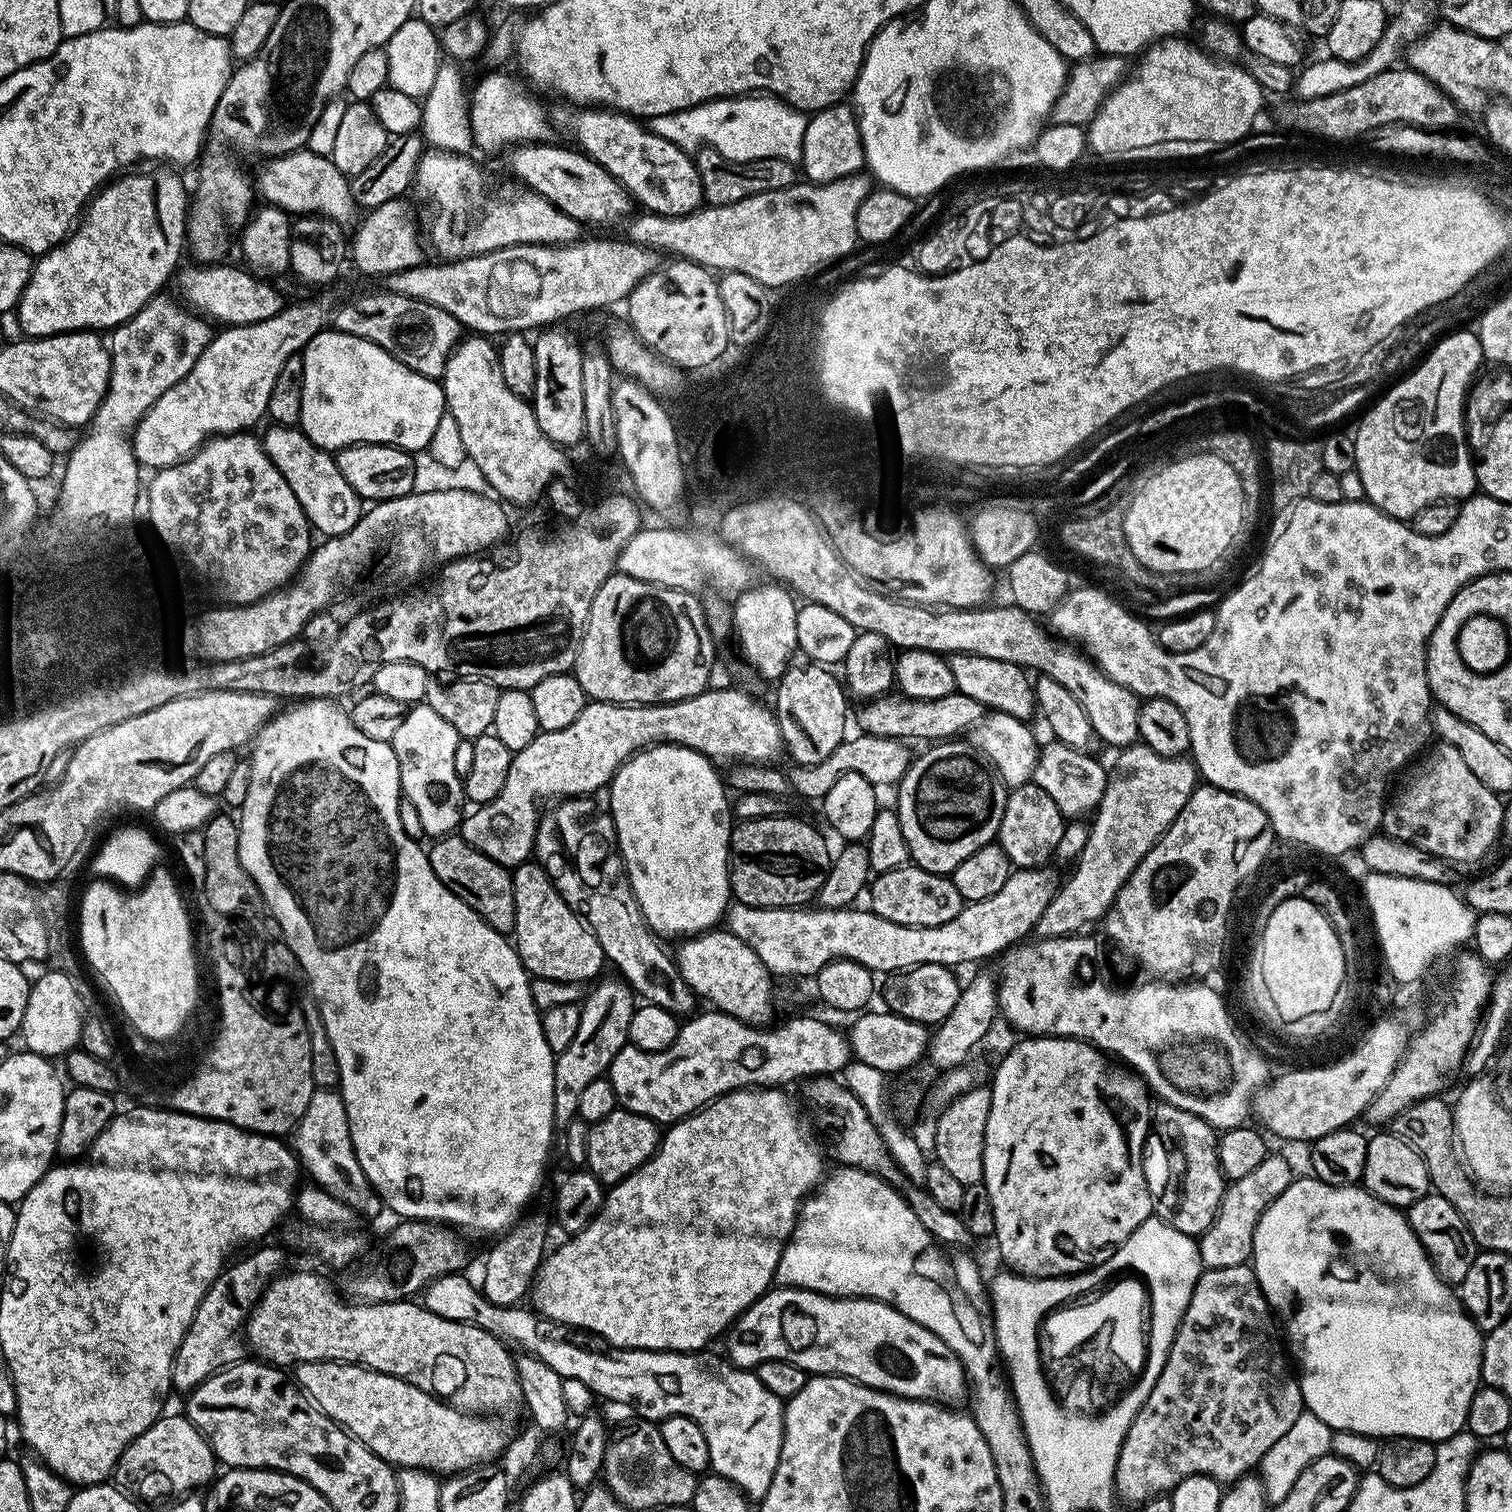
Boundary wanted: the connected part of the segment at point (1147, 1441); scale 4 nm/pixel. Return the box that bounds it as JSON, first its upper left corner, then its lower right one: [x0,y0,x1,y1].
[1116,1263,1306,1506]

